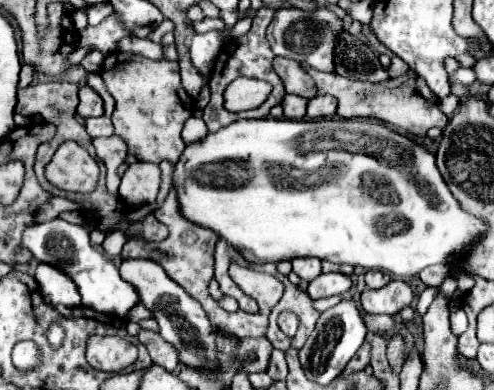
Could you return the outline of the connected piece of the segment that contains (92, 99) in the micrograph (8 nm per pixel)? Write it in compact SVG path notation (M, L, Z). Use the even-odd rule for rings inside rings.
M82 86L82 88L80 88L80 104L78 104L76 112L78 112L82 118L102 116L102 114L104 114L102 98L100 98L90 86Z

